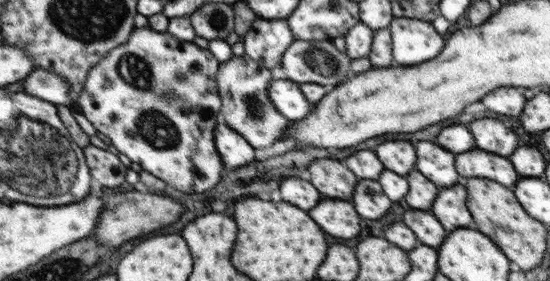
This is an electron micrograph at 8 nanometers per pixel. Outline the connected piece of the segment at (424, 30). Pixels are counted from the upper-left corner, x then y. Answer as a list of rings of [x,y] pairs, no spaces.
[[[394,17],[388,29],[391,33],[395,65],[415,66],[431,60],[446,45],[446,36],[437,33],[432,22],[417,18]]]

